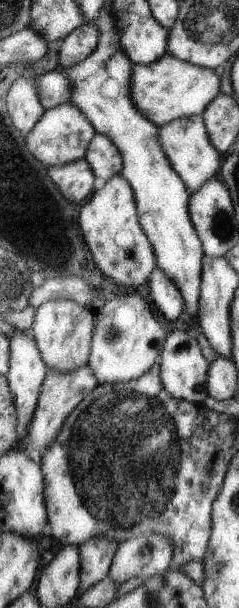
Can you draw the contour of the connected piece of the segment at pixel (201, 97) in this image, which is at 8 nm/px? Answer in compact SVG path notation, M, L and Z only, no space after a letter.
M165 52L149 64L131 67L130 99L147 120L159 127L179 117L199 115L219 93L219 79L213 69L177 60Z

